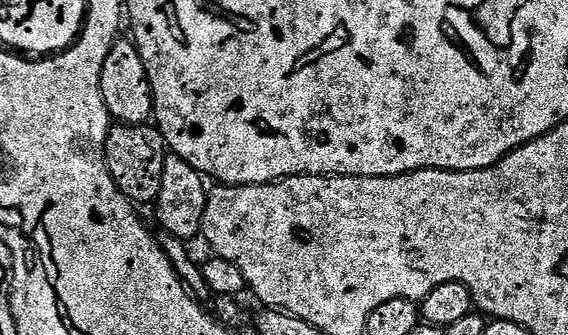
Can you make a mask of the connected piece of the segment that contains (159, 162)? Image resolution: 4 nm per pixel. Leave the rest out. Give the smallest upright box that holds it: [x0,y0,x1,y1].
[103,123,167,205]

